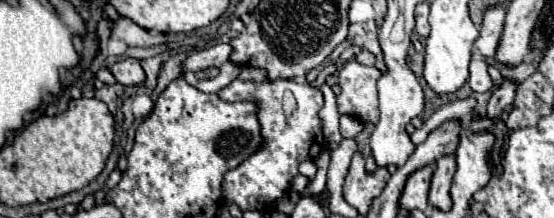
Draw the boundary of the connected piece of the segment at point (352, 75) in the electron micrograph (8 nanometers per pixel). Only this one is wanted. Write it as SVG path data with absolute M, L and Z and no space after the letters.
M356 60L346 62L340 68L342 92L336 96L338 112L350 114L364 124L378 122L378 92L376 82L382 72L374 66L364 66Z

